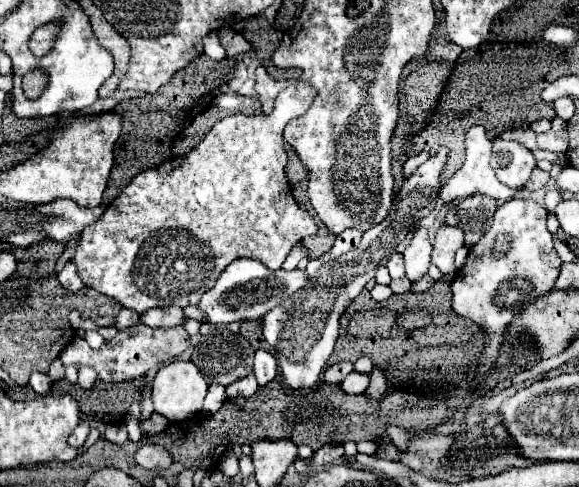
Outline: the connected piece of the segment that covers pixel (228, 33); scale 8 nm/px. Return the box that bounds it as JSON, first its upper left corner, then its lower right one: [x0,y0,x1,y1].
[220,28,252,58]

